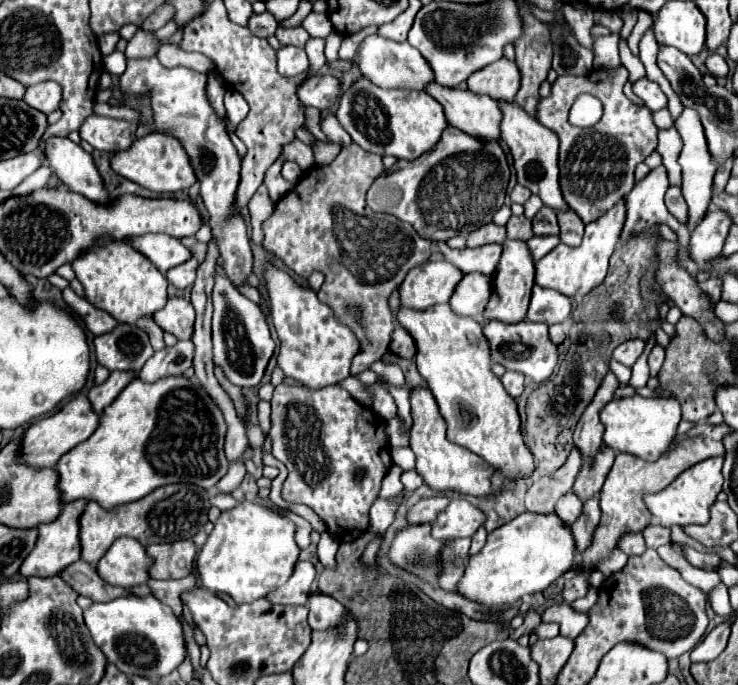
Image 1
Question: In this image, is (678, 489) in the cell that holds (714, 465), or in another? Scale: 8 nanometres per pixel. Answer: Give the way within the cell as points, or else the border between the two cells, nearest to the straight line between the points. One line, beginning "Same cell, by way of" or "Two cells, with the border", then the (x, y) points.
Same cell, by way of (701, 488)

